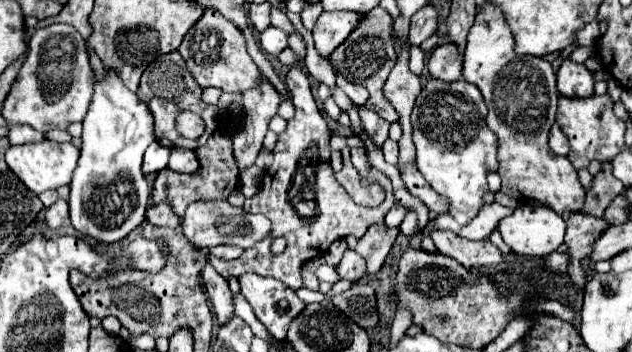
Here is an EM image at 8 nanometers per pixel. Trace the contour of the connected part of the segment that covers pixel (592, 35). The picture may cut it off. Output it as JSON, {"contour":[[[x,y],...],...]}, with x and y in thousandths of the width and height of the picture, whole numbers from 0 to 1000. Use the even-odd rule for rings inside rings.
{"contour":[[[941,51],[935,68],[929,68],[922,85],[916,85],[910,119],[916,131],[938,131],[945,119],[945,108],[948,108],[948,57]]]}

